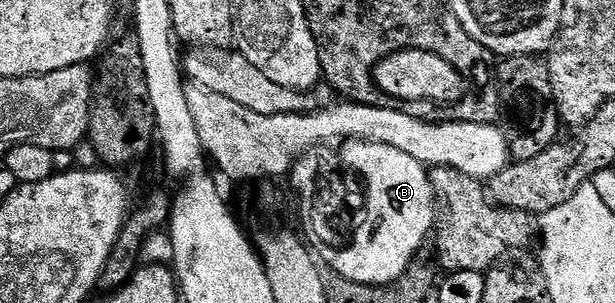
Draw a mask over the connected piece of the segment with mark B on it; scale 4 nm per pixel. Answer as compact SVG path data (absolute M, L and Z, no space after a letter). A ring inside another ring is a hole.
M351 139L340 144L345 151L345 159L349 159L349 163L353 163L353 167L361 167L361 171L365 171L365 175L369 175L369 187L373 187L373 199L369 199L369 219L365 219L365 231L361 231L361 239L357 239L357 247L353 247L353 251L345 251L345 255L329 255L330 268L337 270L336 274L342 279L349 279L352 283L371 283L380 285L382 283L390 283L395 281L407 269L407 265L413 259L414 255L422 250L421 242L425 238L430 238L431 232L435 227L435 204L433 201L433 190L431 189L431 181L429 180L429 171L424 163L415 161L415 157L407 157L407 153L403 153L403 149L391 149L391 145L379 145L378 143L368 143L362 139Z

